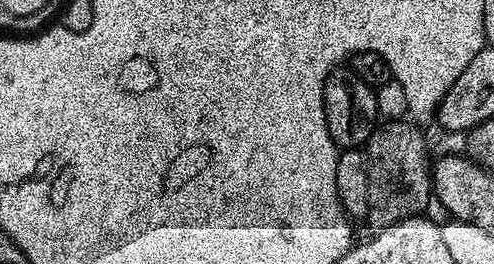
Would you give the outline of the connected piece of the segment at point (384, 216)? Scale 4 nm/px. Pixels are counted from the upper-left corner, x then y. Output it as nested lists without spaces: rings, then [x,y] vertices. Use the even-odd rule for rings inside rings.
[[[404,119],[380,124],[371,134],[365,146],[367,174],[369,175],[369,207],[366,220],[371,221],[372,230],[382,231],[391,225],[426,214],[427,204],[433,201],[433,161],[427,158],[427,141],[414,122]]]

